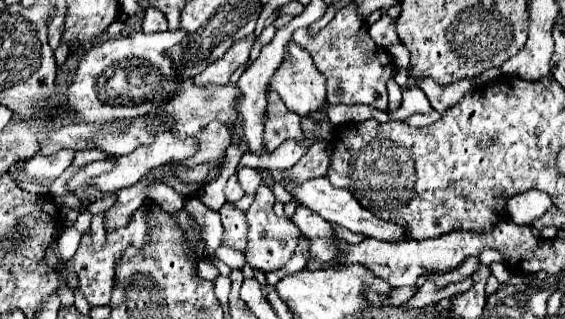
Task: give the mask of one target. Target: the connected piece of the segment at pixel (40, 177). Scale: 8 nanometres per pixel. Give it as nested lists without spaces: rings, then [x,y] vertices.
[[[61,149],[55,155],[44,156],[36,154],[28,160],[21,172],[22,179],[29,179],[32,183],[43,183],[43,180],[54,181],[73,163],[75,151]]]

